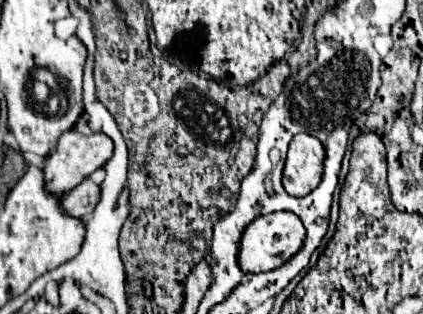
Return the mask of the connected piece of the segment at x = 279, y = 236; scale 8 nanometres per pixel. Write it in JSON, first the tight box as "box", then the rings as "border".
{"box":[238,211,304,273],"border":[[[278,211],[270,215],[260,215],[254,219],[250,225],[246,225],[242,237],[240,237],[240,247],[238,247],[238,267],[244,273],[262,273],[262,271],[272,271],[286,263],[290,255],[298,253],[302,243],[304,243],[304,227],[302,221],[288,211]]]}

